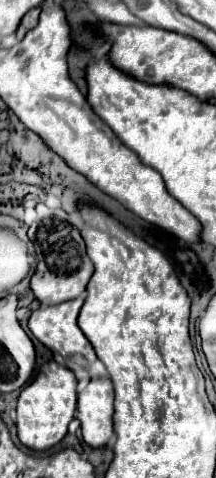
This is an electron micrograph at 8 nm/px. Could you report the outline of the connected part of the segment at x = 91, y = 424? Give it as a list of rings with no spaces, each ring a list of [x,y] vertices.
[[[91,379],[85,391],[79,395],[77,403],[77,419],[81,421],[81,435],[83,441],[91,449],[103,449],[109,445],[113,437],[113,383],[111,379]]]

